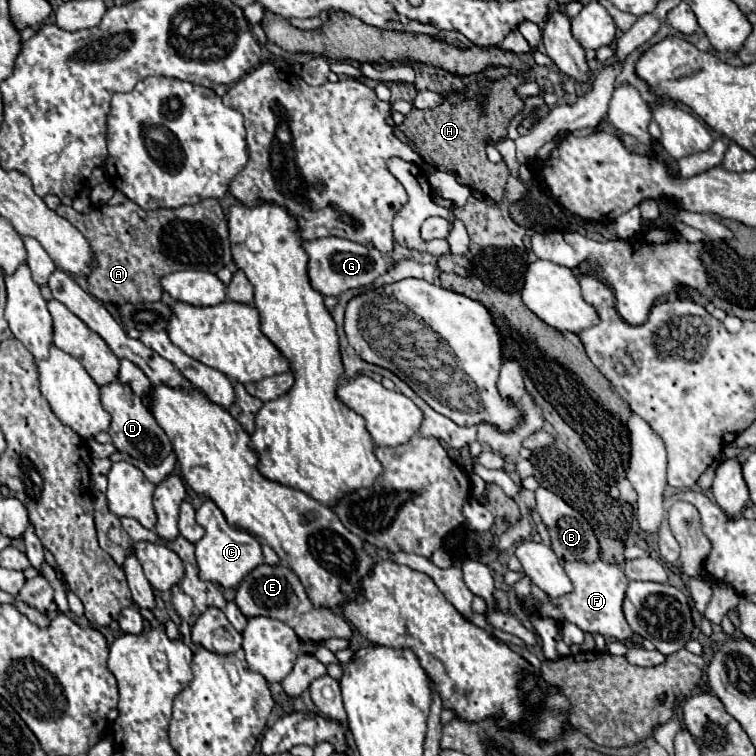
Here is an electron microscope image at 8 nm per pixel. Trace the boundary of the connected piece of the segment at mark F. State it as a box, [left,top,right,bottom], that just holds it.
[537,561,633,641]

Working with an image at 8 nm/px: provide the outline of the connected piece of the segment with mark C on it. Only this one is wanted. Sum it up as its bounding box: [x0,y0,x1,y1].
[195,499,263,587]

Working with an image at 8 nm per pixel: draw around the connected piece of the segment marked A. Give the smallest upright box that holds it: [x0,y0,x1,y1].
[55,199,233,305]

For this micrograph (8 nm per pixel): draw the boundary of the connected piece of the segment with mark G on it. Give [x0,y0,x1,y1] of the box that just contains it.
[303,237,393,297]

